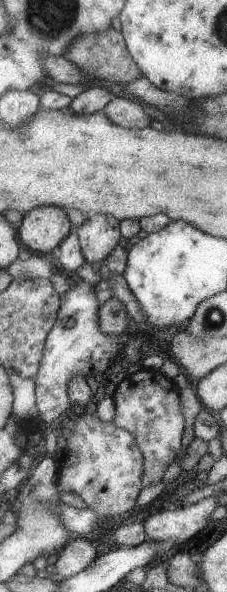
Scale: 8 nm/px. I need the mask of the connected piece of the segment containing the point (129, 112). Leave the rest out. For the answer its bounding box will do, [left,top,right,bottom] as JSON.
[101,96,154,129]

